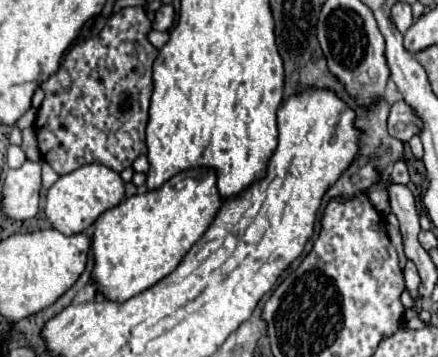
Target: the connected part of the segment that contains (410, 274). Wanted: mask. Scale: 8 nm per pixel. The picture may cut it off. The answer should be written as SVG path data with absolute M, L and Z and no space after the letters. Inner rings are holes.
M407 260L407 266L405 266L405 284L407 284L407 290L413 298L419 298L419 294L415 294L417 286L419 286L419 274L417 274L417 268L411 260Z

